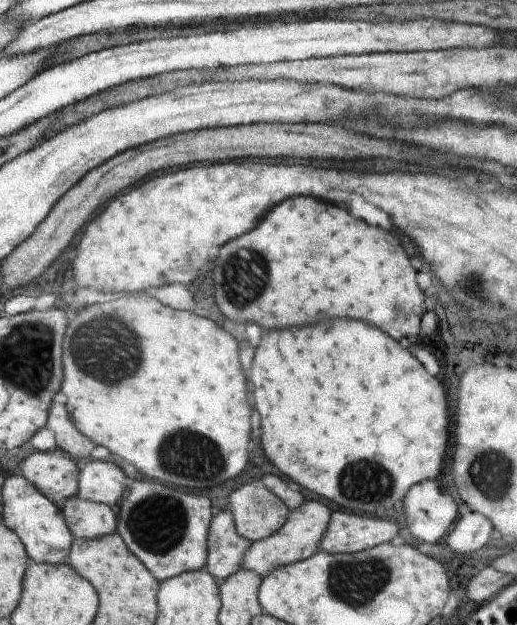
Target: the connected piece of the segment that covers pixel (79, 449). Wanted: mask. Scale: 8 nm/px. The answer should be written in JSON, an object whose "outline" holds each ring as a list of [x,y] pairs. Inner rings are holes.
{"outline":[[[57,396],[57,400],[53,398],[45,427],[55,434],[57,449],[60,452],[67,452],[72,458],[87,458],[96,447],[92,440],[75,428],[63,396]]]}

